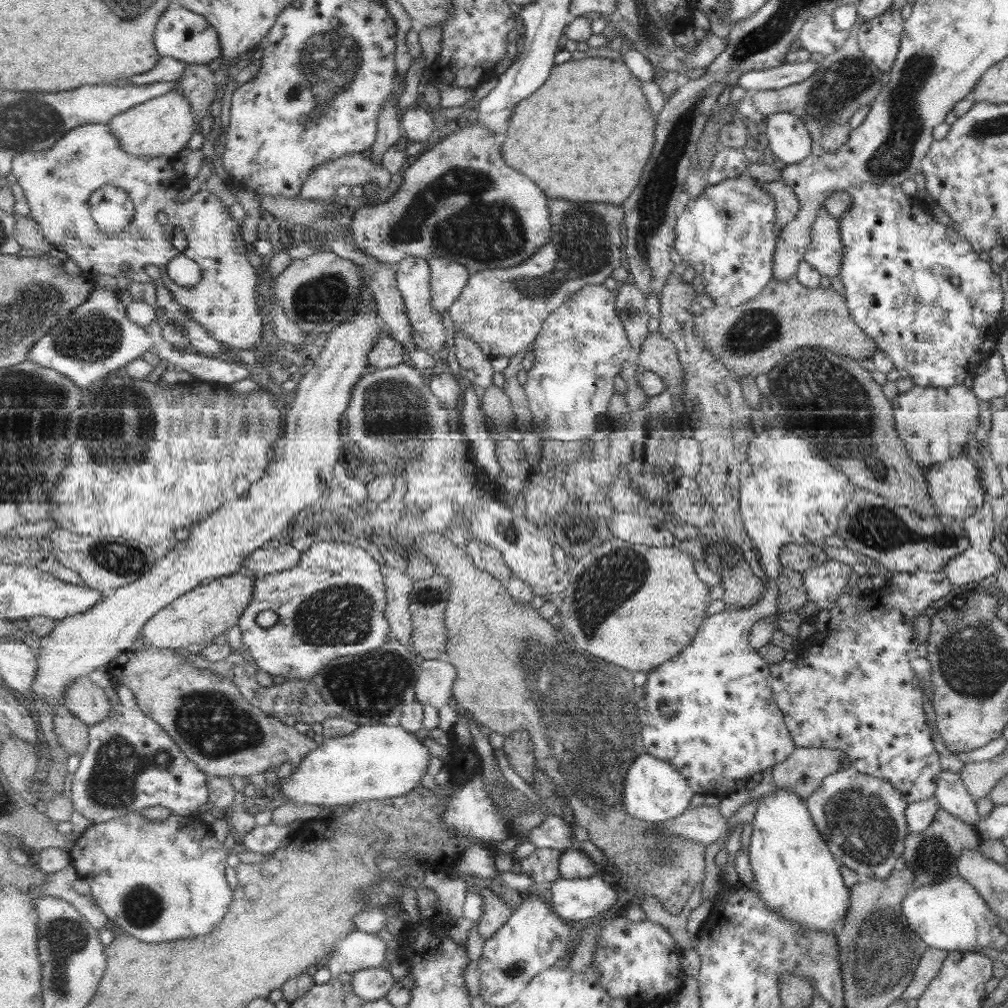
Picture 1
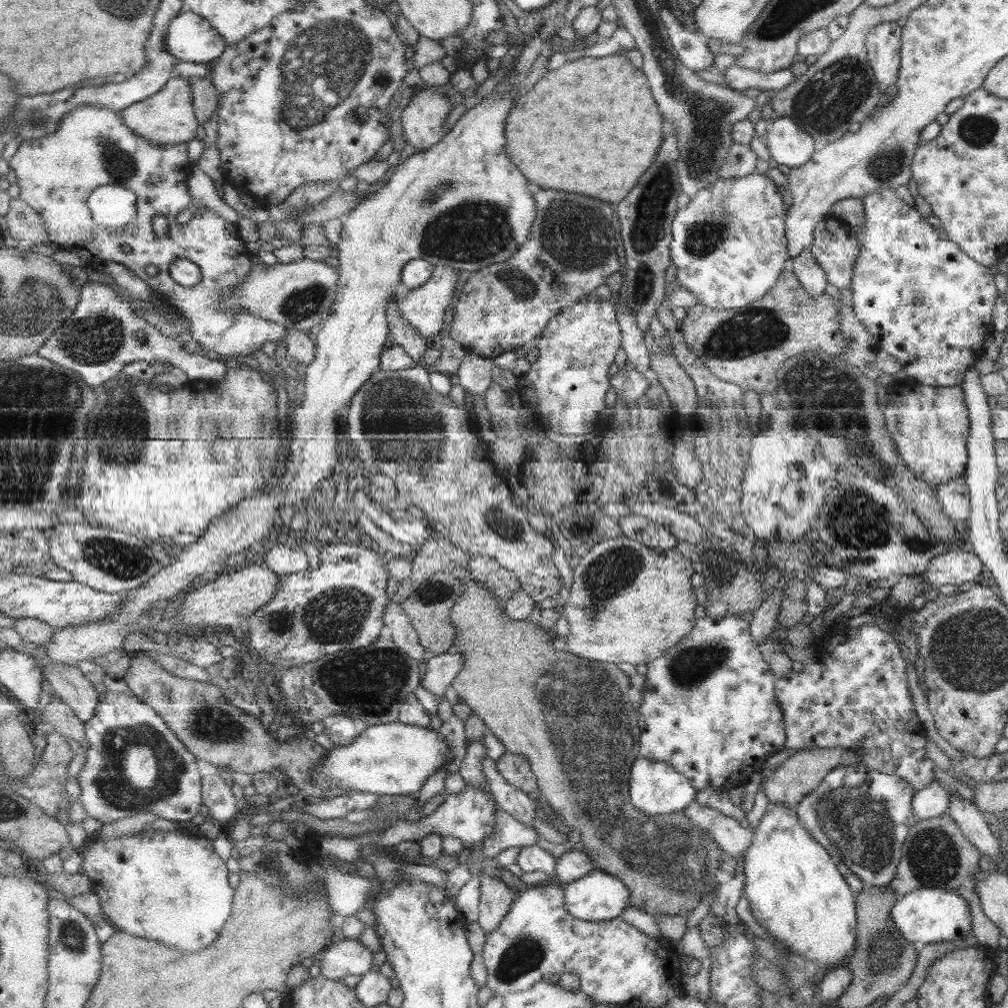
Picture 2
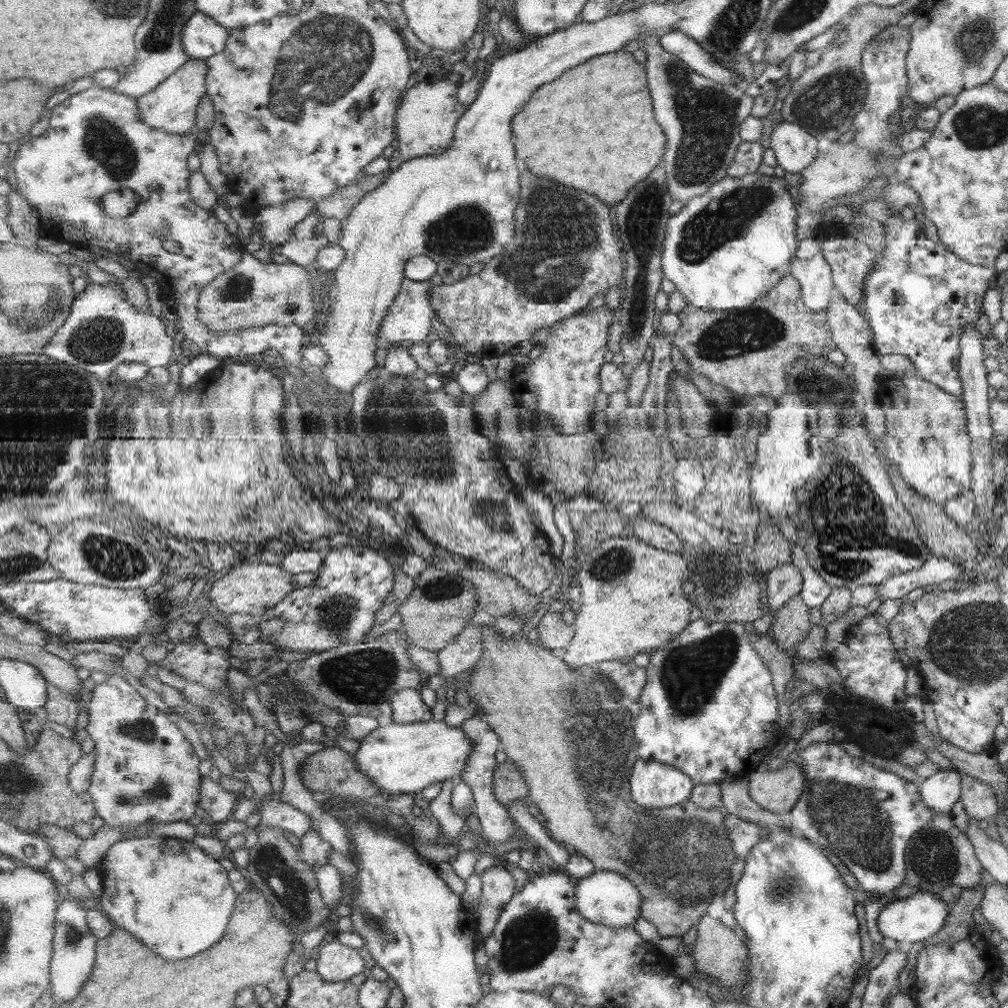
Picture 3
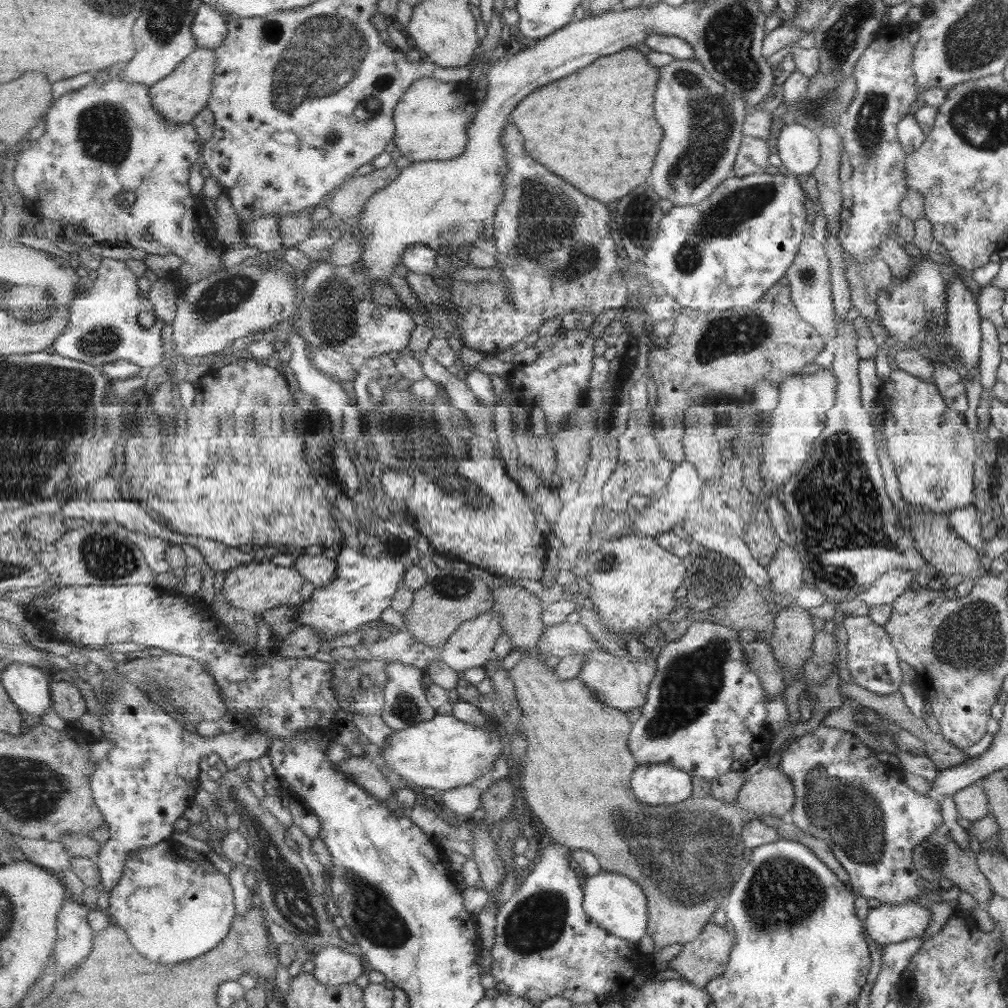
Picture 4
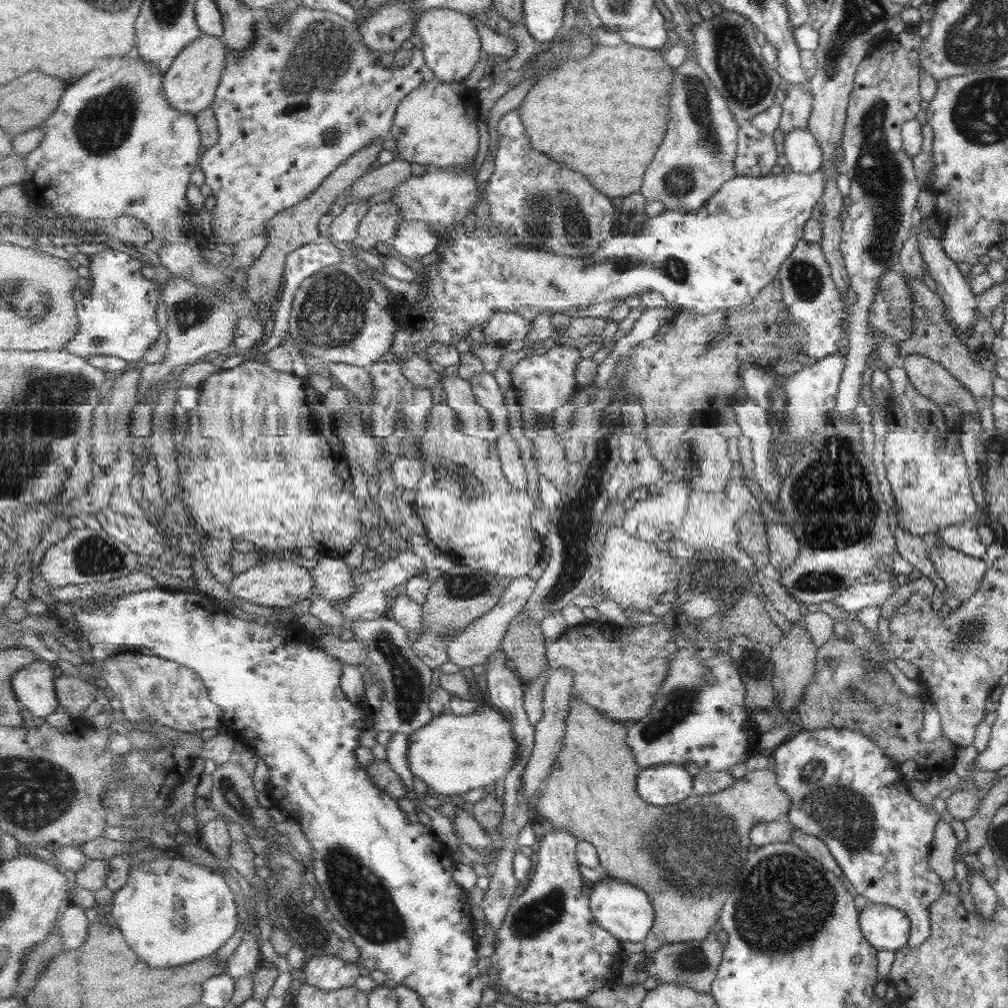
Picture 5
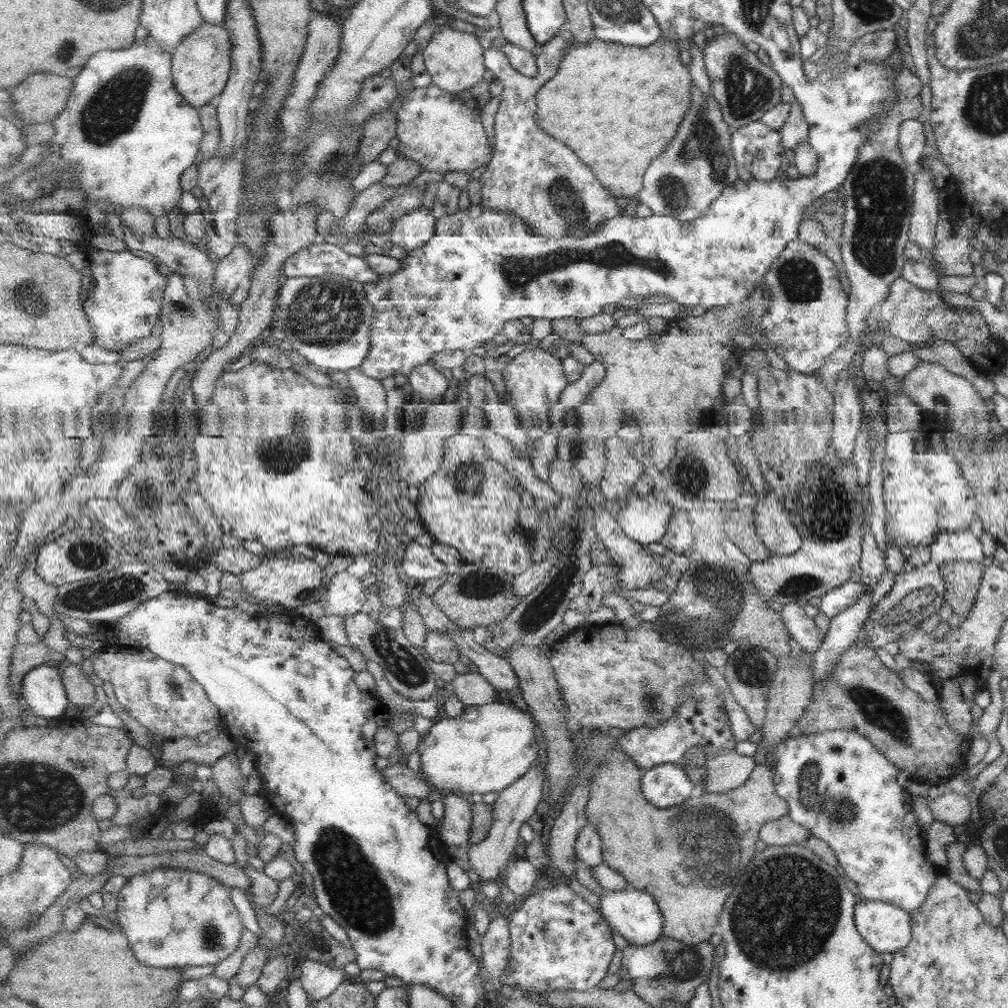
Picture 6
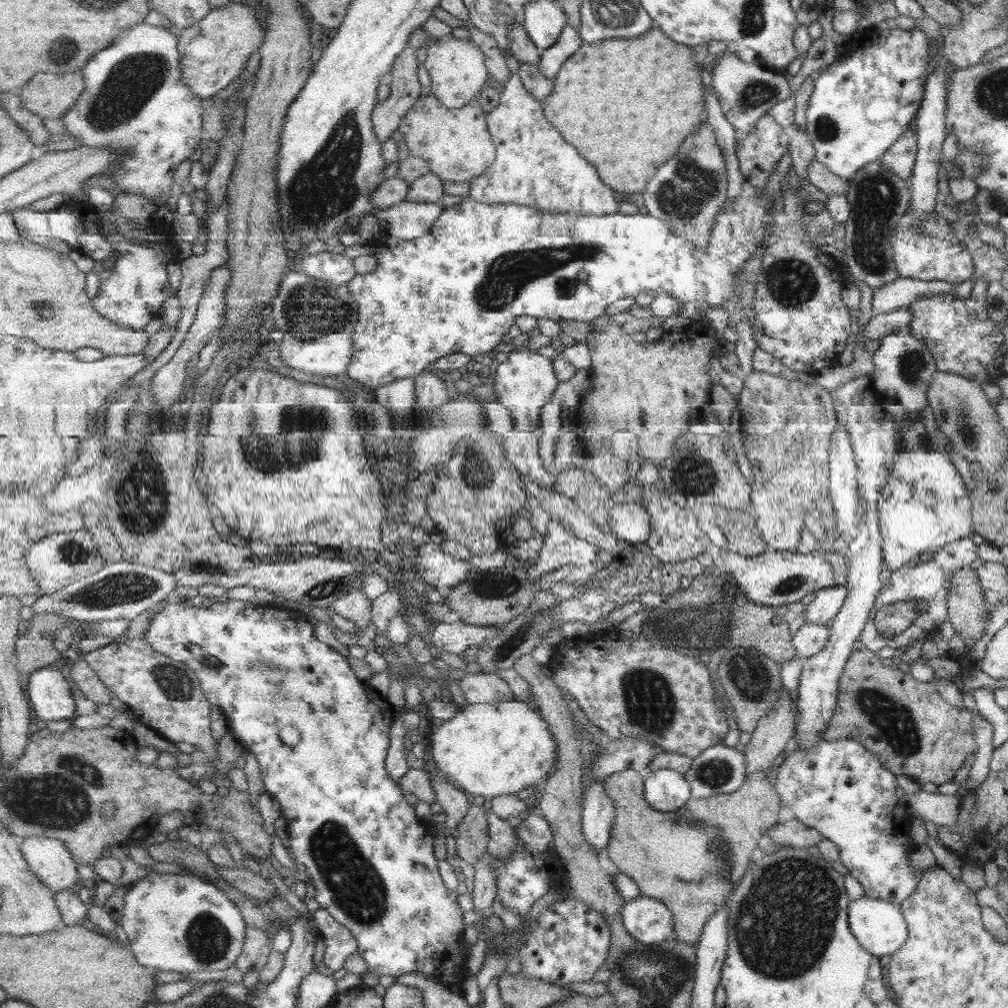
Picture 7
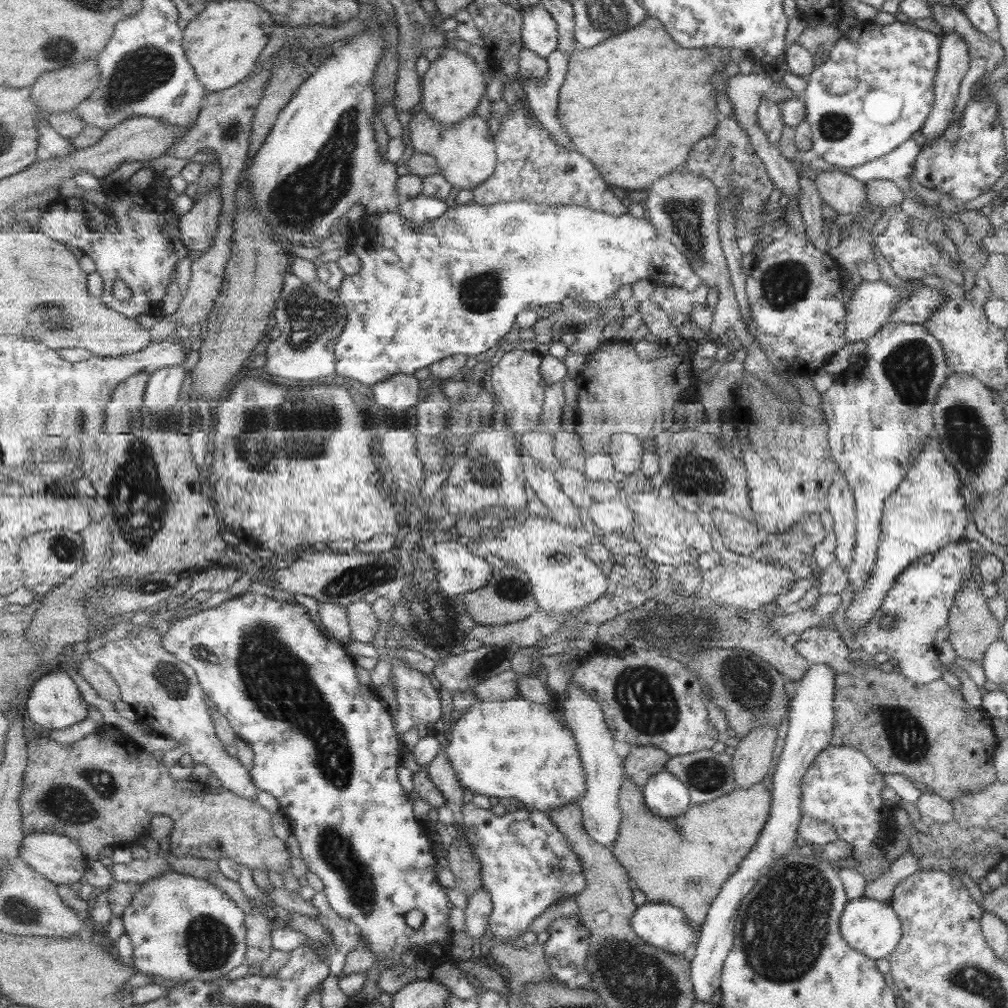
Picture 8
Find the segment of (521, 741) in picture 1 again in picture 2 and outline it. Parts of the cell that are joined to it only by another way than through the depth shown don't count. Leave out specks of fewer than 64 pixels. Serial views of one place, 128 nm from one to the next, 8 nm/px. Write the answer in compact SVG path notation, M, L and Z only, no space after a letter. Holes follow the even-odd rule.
M505 751L497 760L497 768L513 786L520 788L523 792L537 790L537 776L533 772L530 760L524 754Z

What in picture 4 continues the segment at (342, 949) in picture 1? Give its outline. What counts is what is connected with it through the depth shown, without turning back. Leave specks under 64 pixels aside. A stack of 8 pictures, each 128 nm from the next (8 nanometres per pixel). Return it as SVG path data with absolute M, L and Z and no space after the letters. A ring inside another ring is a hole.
M326 946L313 953L313 973L323 984L339 986L353 983L368 968L363 957L355 956L338 946Z

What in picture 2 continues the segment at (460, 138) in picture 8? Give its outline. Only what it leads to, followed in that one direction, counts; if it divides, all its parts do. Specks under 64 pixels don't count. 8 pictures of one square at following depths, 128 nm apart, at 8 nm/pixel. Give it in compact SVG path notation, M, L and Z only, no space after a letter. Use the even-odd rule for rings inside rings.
M415 89L409 95L408 102L403 106L402 128L408 144L417 150L426 151L432 146L438 145L446 137L449 130L445 128L445 122L454 109L449 94L432 93L427 89Z

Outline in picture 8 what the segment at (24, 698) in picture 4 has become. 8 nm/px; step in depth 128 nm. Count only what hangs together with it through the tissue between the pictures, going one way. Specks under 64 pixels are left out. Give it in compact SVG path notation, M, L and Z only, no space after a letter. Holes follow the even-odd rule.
M51 670L39 675L33 683L26 704L31 720L42 730L47 731L69 728L78 722L83 722L89 716L86 700L81 698L77 684L65 671Z

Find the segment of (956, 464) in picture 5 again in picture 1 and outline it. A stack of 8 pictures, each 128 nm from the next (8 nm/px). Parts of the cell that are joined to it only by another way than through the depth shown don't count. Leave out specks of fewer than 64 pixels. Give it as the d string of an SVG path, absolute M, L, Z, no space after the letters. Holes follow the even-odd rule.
M961 384L942 389L924 389L913 385L910 390L897 393L888 400L895 432L899 440L903 441L907 456L920 467L959 456L966 443L974 438L979 416L977 399L971 388Z

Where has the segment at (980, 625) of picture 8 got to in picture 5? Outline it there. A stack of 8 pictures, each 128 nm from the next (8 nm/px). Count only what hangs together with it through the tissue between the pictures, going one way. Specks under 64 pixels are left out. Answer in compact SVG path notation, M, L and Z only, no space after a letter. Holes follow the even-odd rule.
M937 537L933 539L933 549L927 554L932 568L951 596L956 596L959 603L967 601L975 593L983 574L988 570L983 558L963 555L939 543Z

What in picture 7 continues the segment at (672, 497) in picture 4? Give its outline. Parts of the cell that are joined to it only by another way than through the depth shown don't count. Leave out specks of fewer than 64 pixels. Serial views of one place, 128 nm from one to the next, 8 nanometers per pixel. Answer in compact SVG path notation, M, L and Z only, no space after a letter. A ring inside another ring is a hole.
M617 499L616 505L611 507L611 528L631 544L646 543L653 534L649 511L634 499L628 503Z

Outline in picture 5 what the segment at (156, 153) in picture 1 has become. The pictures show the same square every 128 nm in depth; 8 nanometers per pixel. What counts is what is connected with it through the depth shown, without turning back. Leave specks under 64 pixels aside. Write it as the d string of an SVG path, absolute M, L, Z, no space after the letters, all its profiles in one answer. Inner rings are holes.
M203 34L183 50L163 78L163 92L171 106L197 116L214 105L228 63L224 44L224 39Z

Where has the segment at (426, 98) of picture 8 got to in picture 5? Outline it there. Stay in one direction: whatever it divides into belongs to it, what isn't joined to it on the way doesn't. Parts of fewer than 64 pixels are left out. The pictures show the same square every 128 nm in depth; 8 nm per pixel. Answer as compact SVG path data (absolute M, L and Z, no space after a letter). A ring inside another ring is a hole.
M435 8L419 11L417 17L416 30L420 37L418 46L426 59L427 65L435 72L436 78L445 83L462 83L465 78L475 70L475 66L481 60L482 35L479 34L476 23L473 22L472 15L465 14L463 11L451 8Z

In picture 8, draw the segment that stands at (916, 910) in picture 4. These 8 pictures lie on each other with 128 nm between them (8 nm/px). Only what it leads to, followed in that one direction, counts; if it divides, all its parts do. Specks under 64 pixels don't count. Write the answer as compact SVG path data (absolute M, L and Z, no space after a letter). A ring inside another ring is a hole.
M863 896L848 900L839 917L838 931L841 938L861 954L877 960L886 958L897 946L901 936L901 925L888 902L865 899Z

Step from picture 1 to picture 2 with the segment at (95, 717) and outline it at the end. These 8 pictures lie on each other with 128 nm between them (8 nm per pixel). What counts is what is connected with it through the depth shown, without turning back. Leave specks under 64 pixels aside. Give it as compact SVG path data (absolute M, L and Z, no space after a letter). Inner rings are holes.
M47 651L47 662L41 664L44 678L51 684L53 691L76 712L83 721L90 721L97 713L101 694L93 688L93 683L83 676L77 666L55 664Z

